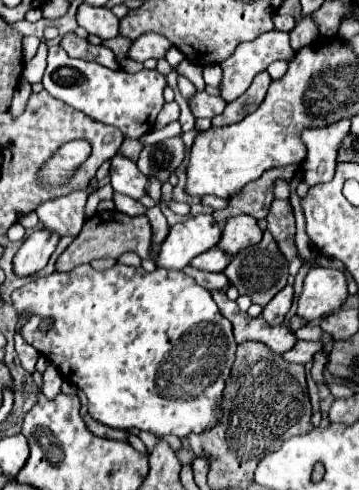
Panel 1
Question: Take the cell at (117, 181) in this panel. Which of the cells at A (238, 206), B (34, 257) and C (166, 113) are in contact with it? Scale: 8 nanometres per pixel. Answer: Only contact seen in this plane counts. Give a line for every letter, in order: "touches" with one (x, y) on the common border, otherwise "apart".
A: apart
B: apart
C: apart

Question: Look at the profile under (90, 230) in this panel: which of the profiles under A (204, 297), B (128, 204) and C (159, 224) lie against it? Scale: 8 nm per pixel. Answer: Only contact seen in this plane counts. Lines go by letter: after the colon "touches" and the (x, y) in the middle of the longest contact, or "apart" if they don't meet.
A: touches (73, 268)
B: touches (128, 214)
C: touches (151, 233)

